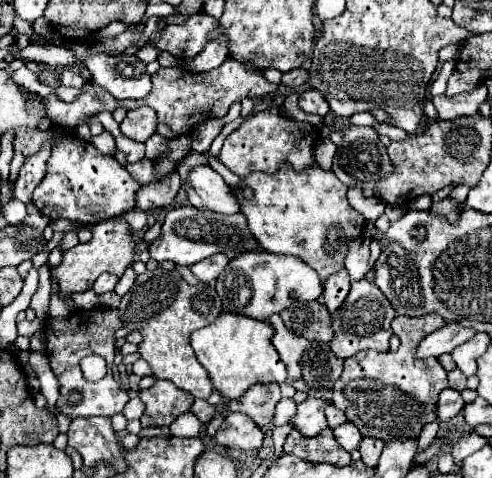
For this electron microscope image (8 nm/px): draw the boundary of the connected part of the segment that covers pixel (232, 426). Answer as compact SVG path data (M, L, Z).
M228 413L222 427L216 433L216 441L226 447L252 451L262 447L264 431L262 427L254 425L254 421L244 413Z

